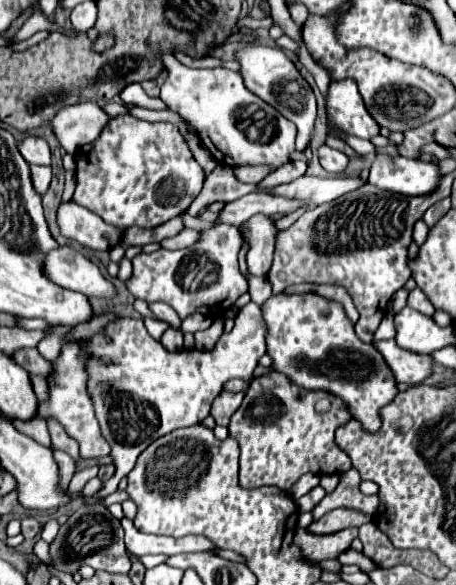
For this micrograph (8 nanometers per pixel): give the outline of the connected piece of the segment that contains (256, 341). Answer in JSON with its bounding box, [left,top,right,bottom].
[87,301,267,499]

